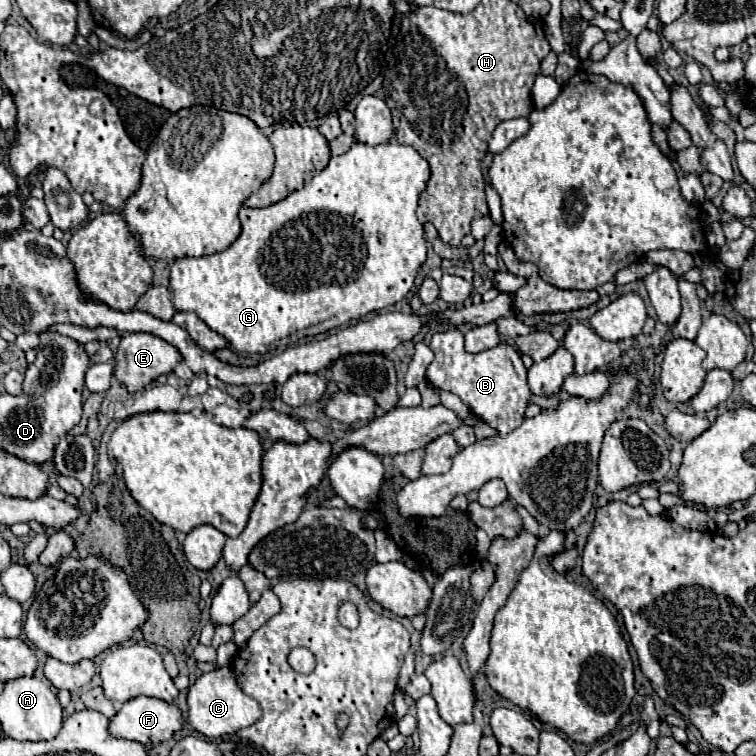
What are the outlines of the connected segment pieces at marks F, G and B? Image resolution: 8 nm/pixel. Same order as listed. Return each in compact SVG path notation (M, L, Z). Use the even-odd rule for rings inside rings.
M136 697L130 699L122 705L122 709L110 717L110 725L108 731L112 731L112 735L116 735L118 739L128 739L128 741L138 741L142 745L148 747L150 745L158 745L162 741L168 741L178 729L182 729L182 713L174 703L166 703L162 699L154 699L154 697Z
M354 143L344 155L330 157L330 163L326 165L324 171L314 175L310 183L306 183L300 191L294 191L292 195L288 195L280 203L274 203L274 205L264 207L264 209L242 207L240 209L242 233L226 251L214 253L214 255L208 255L208 257L176 259L172 269L170 269L170 291L172 291L174 307L178 311L196 313L212 331L226 337L226 341L230 343L230 347L234 351L268 353L270 349L288 347L288 345L296 343L298 339L310 335L312 327L320 325L322 321L334 319L334 327L342 327L342 325L350 323L352 319L360 319L362 315L368 315L376 309L384 309L388 305L398 303L412 289L416 273L418 273L420 265L426 261L426 239L424 239L422 223L416 219L416 209L418 209L420 193L426 187L428 177L430 177L428 163L408 145L382 143L382 145L370 147L370 145L364 145L364 143Z
M458 329L434 333L428 345L434 351L434 361L426 369L426 379L434 389L444 389L462 399L470 413L488 423L498 435L508 435L524 421L524 411L530 403L530 387L526 383L526 367L516 347L500 343L476 355L466 353L464 335Z

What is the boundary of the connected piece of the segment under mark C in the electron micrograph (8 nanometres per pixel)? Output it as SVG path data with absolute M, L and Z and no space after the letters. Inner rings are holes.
M230 667L212 669L202 673L194 685L188 689L188 725L208 739L218 739L222 735L234 735L242 727L250 727L260 719L260 705L248 697L238 685Z

